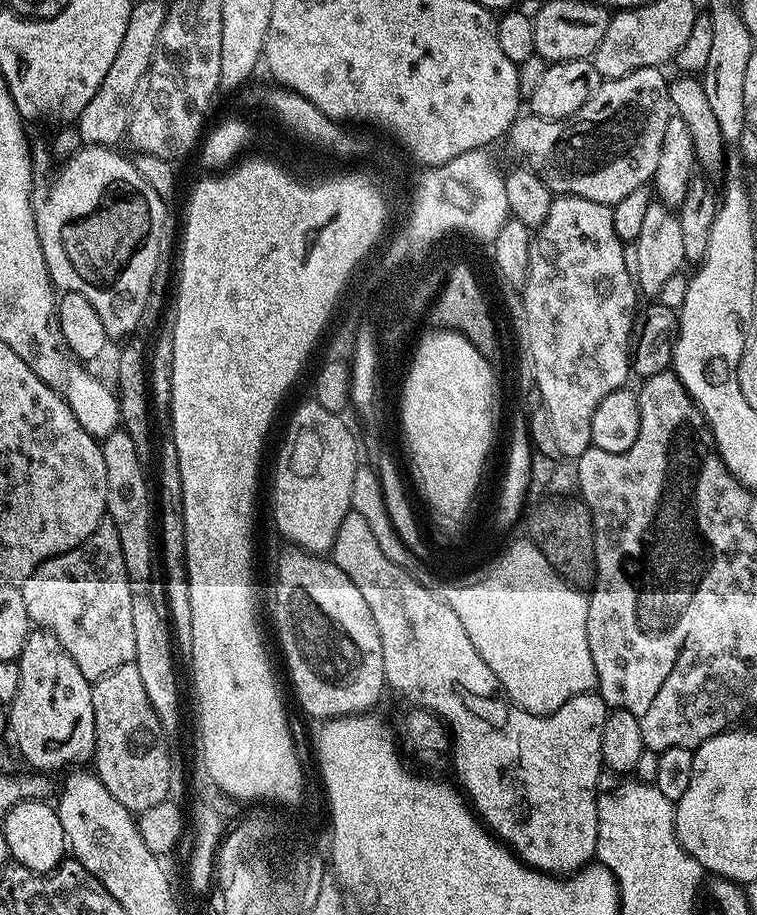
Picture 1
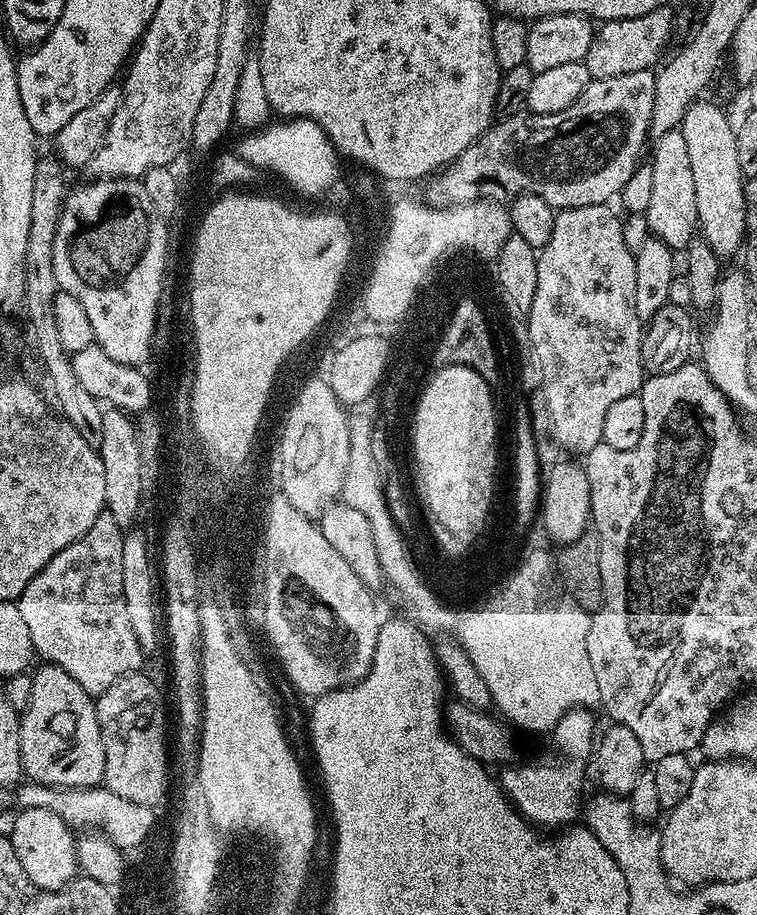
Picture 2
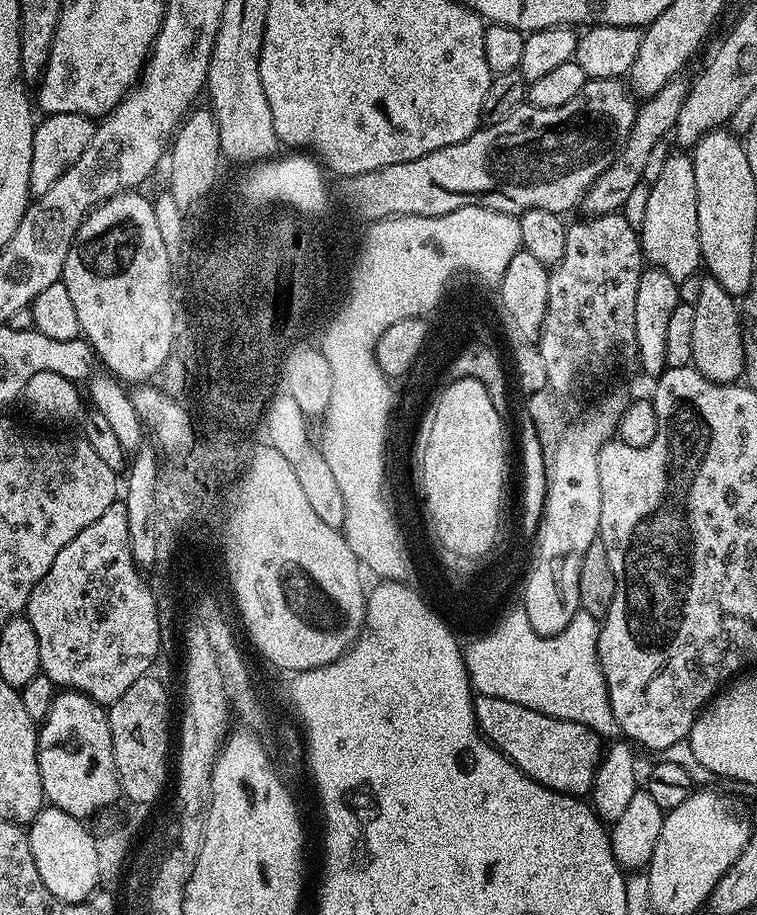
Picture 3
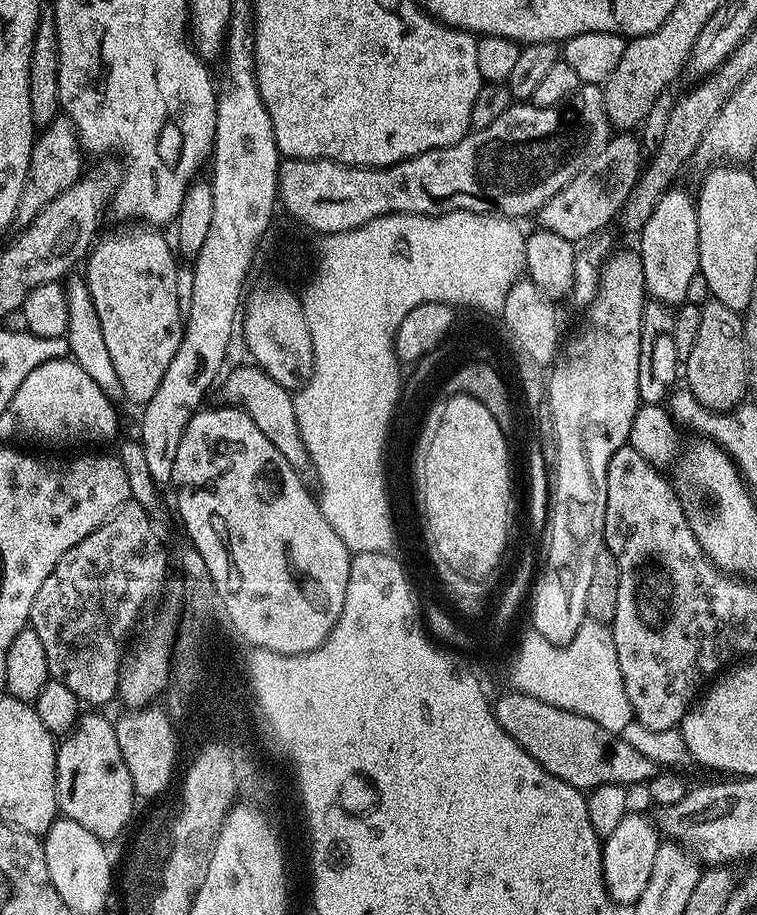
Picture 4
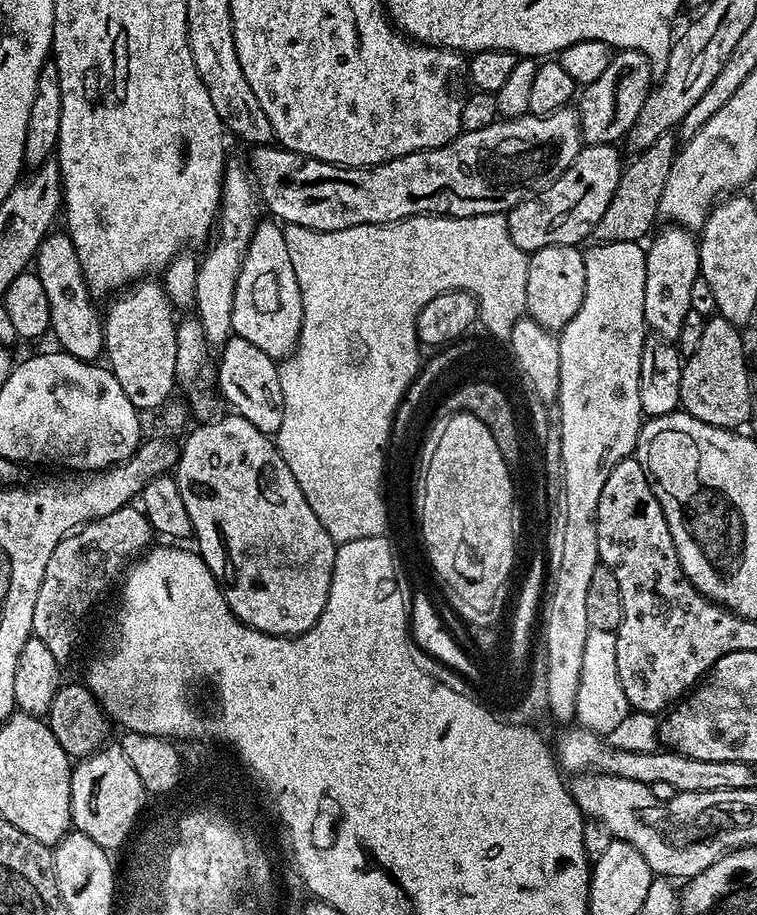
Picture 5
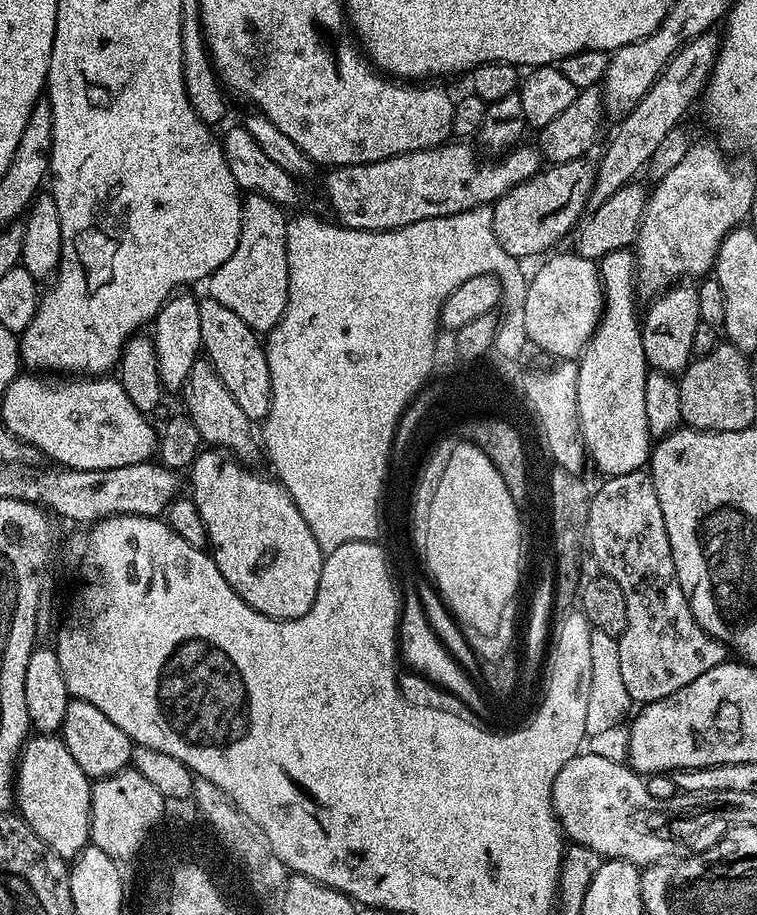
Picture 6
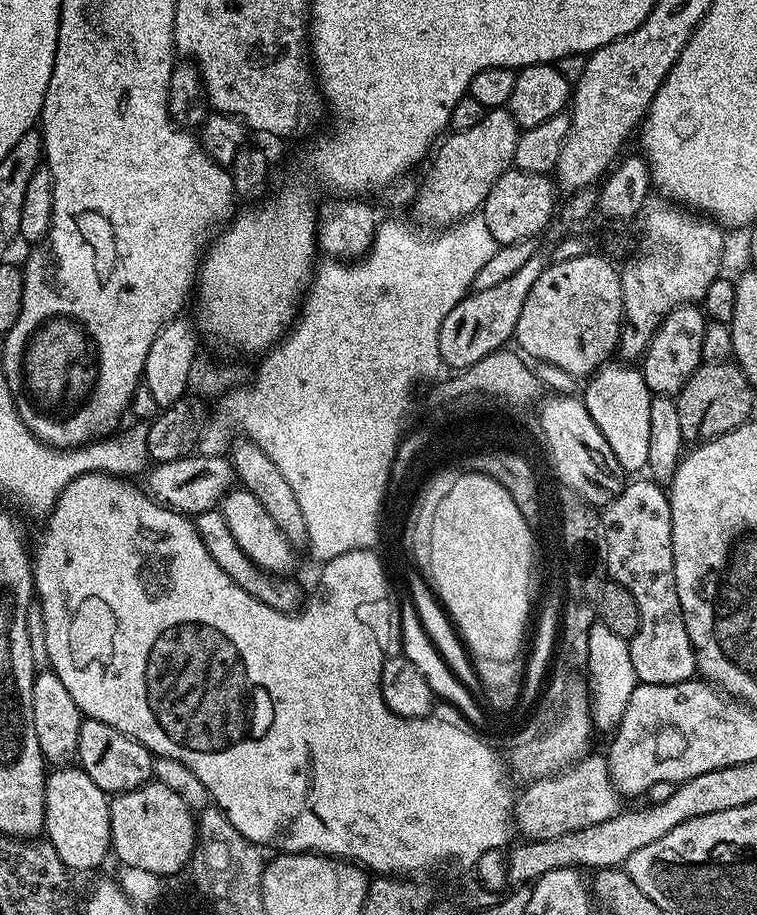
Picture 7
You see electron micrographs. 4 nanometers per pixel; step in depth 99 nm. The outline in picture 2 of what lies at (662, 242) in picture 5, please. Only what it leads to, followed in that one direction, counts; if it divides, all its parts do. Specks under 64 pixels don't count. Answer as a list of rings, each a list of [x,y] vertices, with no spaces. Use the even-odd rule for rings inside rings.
[[[680,131],[667,132],[655,137],[650,163],[654,170],[654,187],[650,193],[650,206],[646,213],[651,235],[673,250],[687,249],[698,232],[696,199],[694,198],[694,173],[690,171],[690,153],[686,138]]]

